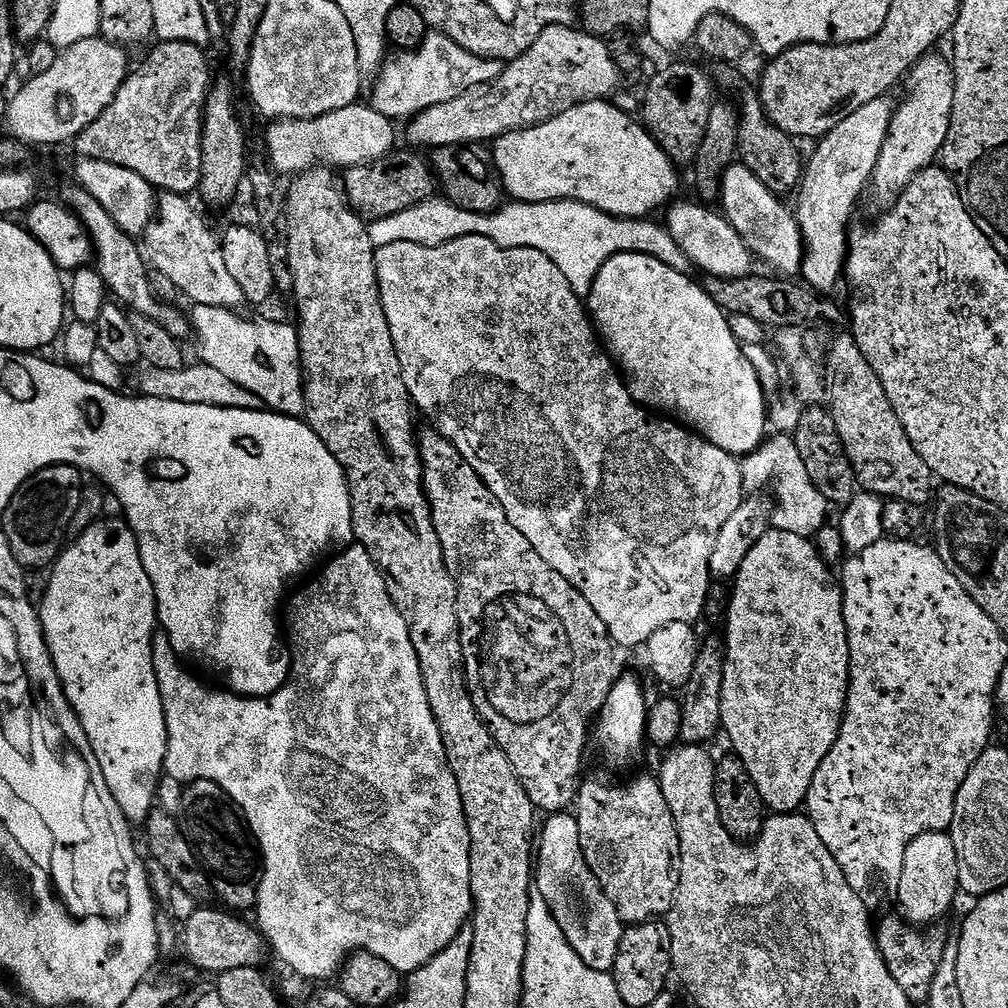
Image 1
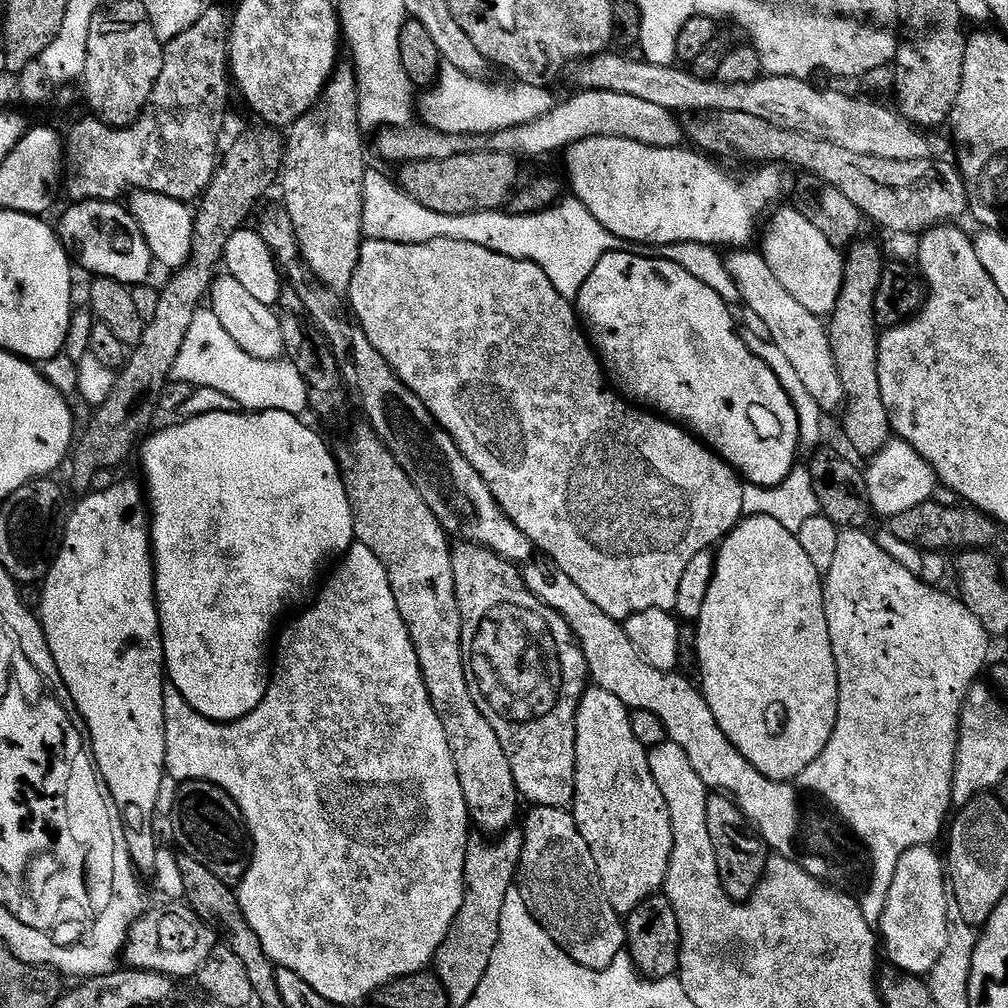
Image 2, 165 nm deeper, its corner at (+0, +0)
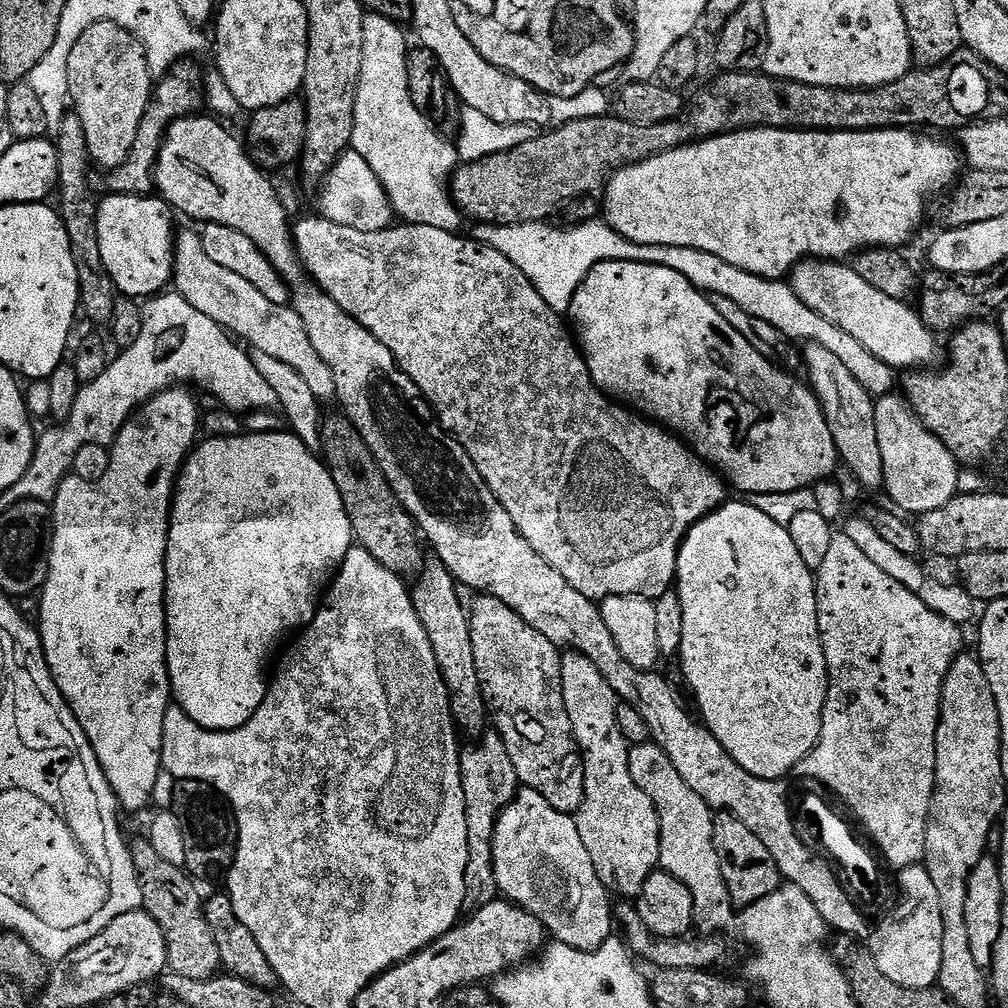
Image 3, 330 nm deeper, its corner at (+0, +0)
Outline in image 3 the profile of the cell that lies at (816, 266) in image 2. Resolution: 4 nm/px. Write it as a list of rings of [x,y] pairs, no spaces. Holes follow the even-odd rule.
[[[811,258],[803,260],[797,264],[790,273],[790,283],[792,289],[826,322],[834,322],[838,330],[846,330],[850,338],[855,338],[857,342],[862,342],[874,358],[878,358],[884,364],[889,364],[891,368],[897,370],[923,369],[940,352],[940,344],[937,333],[932,332],[923,322],[919,311],[915,307],[911,308],[911,303],[890,298],[890,294],[882,294],[882,290],[874,290],[870,282],[865,282],[860,275],[855,272],[847,263],[837,262],[835,260],[813,260]]]

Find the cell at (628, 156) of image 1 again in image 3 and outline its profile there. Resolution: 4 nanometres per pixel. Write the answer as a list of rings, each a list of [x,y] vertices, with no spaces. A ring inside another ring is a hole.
[[[745,128],[739,132],[726,132],[722,136],[711,136],[709,140],[698,140],[694,144],[683,144],[681,148],[651,156],[637,164],[625,164],[624,167],[617,168],[608,177],[602,189],[602,216],[619,236],[625,236],[635,244],[706,250],[714,254],[714,258],[722,258],[722,262],[730,262],[730,266],[738,266],[750,274],[758,274],[767,280],[784,280],[797,264],[809,258],[844,262],[865,248],[903,249],[903,244],[919,230],[920,223],[924,220],[924,211],[928,208],[928,199],[939,192],[947,193],[961,175],[962,156],[957,145],[947,144],[944,140],[931,140],[928,136],[931,135],[906,128],[871,128],[868,132]]]

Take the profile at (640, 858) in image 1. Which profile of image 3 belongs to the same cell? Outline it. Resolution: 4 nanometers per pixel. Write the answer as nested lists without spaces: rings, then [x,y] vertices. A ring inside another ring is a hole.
[[[565,651],[561,655],[560,665],[566,714],[570,714],[572,733],[584,759],[584,797],[580,811],[575,813],[578,834],[582,834],[582,843],[590,853],[590,862],[594,862],[594,870],[598,870],[598,878],[602,878],[609,893],[617,897],[620,895],[620,898],[635,898],[640,895],[642,886],[646,886],[646,878],[657,871],[660,863],[660,815],[654,802],[630,774],[630,746],[626,738],[622,738],[622,730],[618,727],[618,697],[610,682],[602,678],[598,666],[594,666],[590,658],[578,651]]]

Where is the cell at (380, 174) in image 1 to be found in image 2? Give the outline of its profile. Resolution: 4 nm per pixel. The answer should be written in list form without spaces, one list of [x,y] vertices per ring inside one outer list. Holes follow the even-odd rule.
[[[467,152],[454,158],[409,160],[401,163],[398,187],[414,202],[438,214],[474,214],[503,209],[513,192],[521,187],[521,161],[510,154]]]

